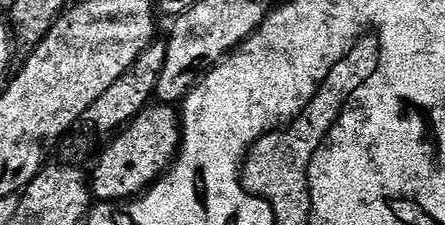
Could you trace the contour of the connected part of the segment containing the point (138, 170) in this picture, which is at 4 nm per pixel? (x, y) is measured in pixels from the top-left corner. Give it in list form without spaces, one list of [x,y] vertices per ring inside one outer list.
[[[148,104],[106,143],[107,151],[94,159],[95,171],[89,174],[92,195],[99,202],[118,203],[140,197],[175,165],[182,140],[180,111],[171,104]]]

